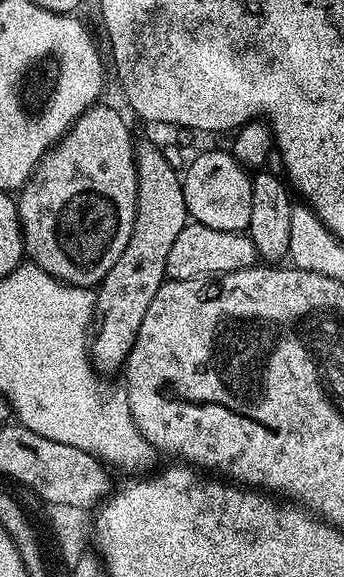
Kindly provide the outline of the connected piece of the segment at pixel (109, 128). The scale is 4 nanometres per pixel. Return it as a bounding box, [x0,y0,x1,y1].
[17,102,137,289]

